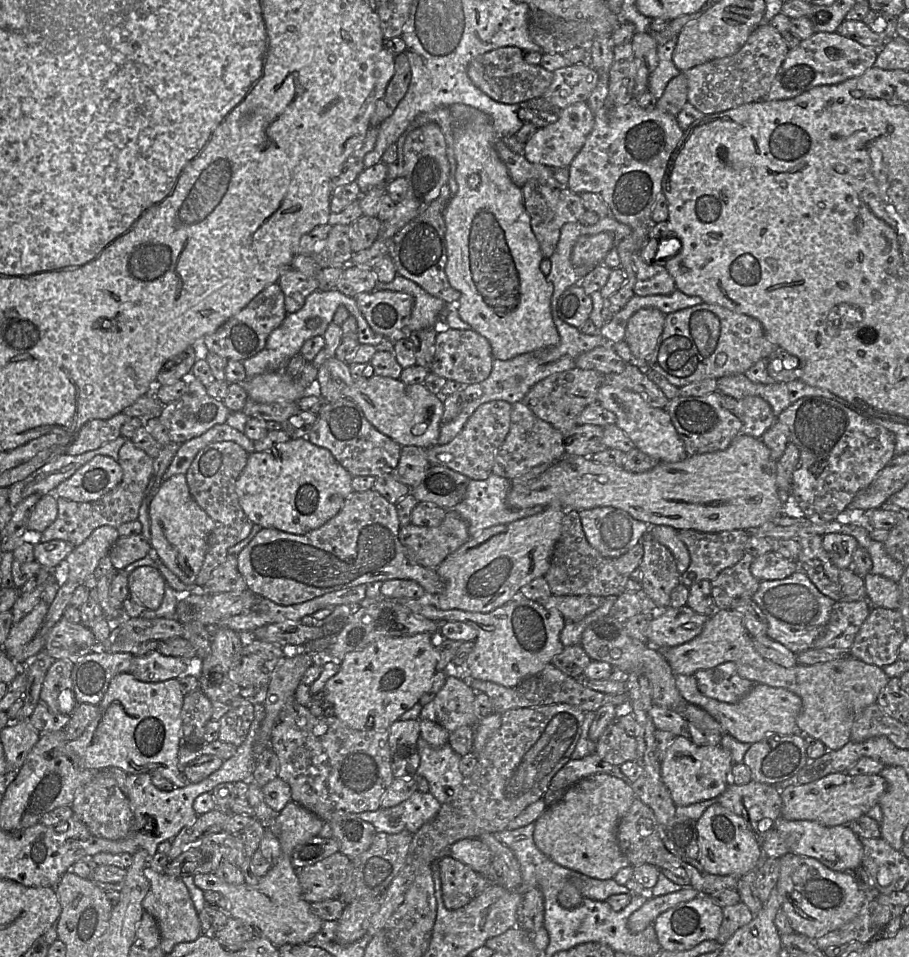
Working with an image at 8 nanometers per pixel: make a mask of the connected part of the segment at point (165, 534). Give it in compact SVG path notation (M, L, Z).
M177 474L161 483L149 506L151 546L162 563L184 584L194 586L214 529L212 518L190 494L185 474Z

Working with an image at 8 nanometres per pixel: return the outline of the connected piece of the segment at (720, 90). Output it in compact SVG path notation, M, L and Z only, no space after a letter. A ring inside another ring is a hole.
M761 23L737 53L681 72L688 83L688 101L705 115L760 101L770 90L788 53L782 35L770 24Z

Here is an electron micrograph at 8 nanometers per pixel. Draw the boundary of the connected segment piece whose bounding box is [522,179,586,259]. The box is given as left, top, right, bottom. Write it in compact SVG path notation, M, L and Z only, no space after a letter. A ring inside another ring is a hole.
M537 179L527 181L522 187L524 206L530 216L531 229L539 244L543 258L548 259L554 252L562 226L578 222L586 209L579 194L569 188L552 188Z

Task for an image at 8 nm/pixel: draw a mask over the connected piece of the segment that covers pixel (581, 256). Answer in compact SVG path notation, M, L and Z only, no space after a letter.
M610 232L581 236L572 249L571 263L575 267L585 266L593 270L603 263L604 258L612 249L617 248L614 236Z

